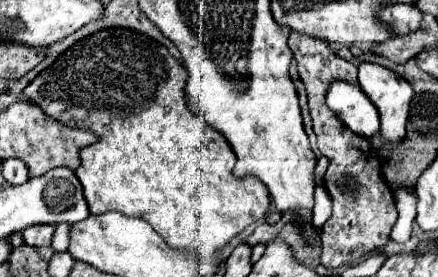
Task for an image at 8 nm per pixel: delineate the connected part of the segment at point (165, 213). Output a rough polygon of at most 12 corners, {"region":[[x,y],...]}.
{"region":[[105,29],[25,95],[99,141],[91,215],[141,217],[211,255],[261,221],[183,65]]}

